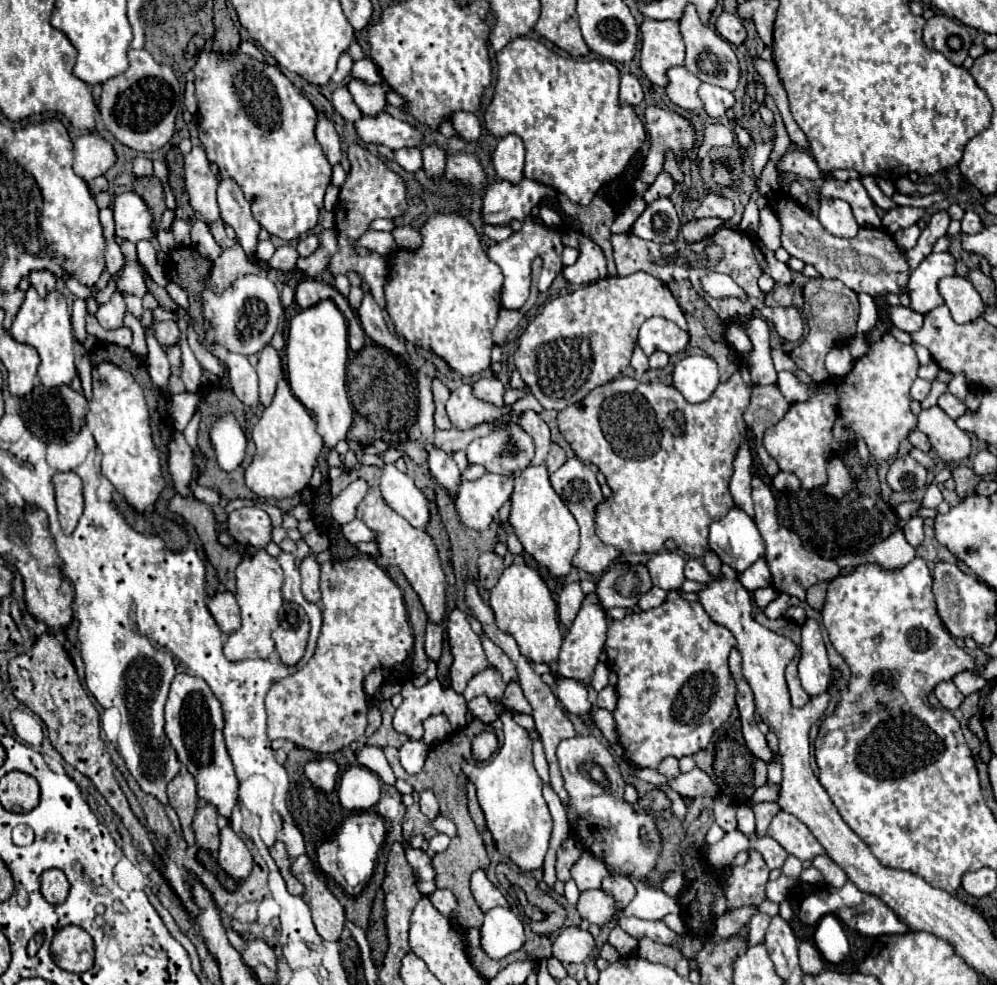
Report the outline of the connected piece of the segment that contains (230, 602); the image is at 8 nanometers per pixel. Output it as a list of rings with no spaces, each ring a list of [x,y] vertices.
[[[226,590],[212,596],[208,600],[208,610],[224,634],[232,634],[236,628],[240,628],[240,608],[232,592]]]

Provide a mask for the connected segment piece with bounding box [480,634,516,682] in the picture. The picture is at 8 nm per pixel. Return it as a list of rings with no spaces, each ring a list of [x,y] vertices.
[[[482,634],[480,640],[482,640],[482,648],[484,648],[484,652],[486,652],[490,664],[502,674],[504,682],[516,680],[516,666],[508,660],[508,656],[504,656],[504,652],[502,652],[486,634]]]

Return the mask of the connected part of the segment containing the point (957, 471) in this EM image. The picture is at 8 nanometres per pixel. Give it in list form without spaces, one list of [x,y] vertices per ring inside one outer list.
[[[958,464],[954,466],[954,482],[956,482],[956,492],[960,498],[966,498],[966,496],[972,496],[978,482],[980,482],[980,476],[970,468],[970,466],[964,466],[964,464]]]

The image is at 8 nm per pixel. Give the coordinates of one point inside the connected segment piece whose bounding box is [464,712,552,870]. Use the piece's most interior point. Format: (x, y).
(510, 792)

